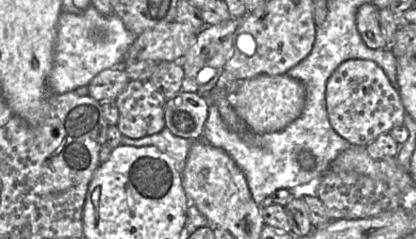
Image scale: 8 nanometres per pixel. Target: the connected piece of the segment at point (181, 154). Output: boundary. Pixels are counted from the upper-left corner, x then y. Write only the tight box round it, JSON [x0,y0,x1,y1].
[121,127,196,175]

